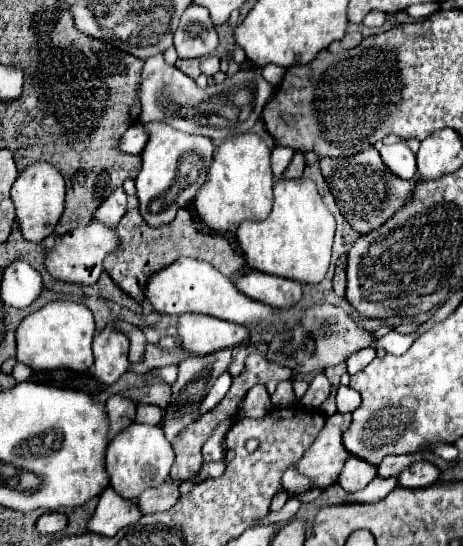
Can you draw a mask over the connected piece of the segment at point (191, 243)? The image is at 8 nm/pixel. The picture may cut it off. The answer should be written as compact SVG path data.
M128 209L116 227L116 233L118 233L120 247L104 259L104 269L110 273L114 283L124 293L128 293L130 297L134 297L140 303L144 303L144 291L142 289L144 289L144 283L148 281L148 277L152 273L160 271L162 267L168 267L170 263L174 263L180 257L202 259L202 261L218 267L220 273L226 277L234 277L246 265L246 259L232 249L228 239L224 239L222 235L198 233L194 229L194 221L186 209L180 209L172 223L158 227L158 229L150 227L140 217L138 209Z

